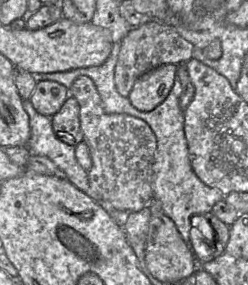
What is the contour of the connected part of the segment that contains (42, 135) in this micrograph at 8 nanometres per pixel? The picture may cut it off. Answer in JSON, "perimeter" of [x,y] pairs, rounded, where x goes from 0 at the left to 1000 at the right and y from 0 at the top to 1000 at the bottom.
{"perimeter":[[[121,347],[89,351],[89,365],[105,396],[117,407],[121,488],[101,516],[117,526],[125,544],[181,547],[198,554],[250,600],[258,621],[266,621],[319,667],[327,667],[331,674],[351,681],[367,698],[387,705],[480,793],[496,796],[512,779],[520,751],[528,744],[472,737],[452,726],[440,712],[411,702],[403,688],[367,663],[355,628],[355,604],[327,586],[327,579],[306,558],[302,516],[258,502],[222,477],[210,446],[206,411],[157,400],[137,382]]]}

